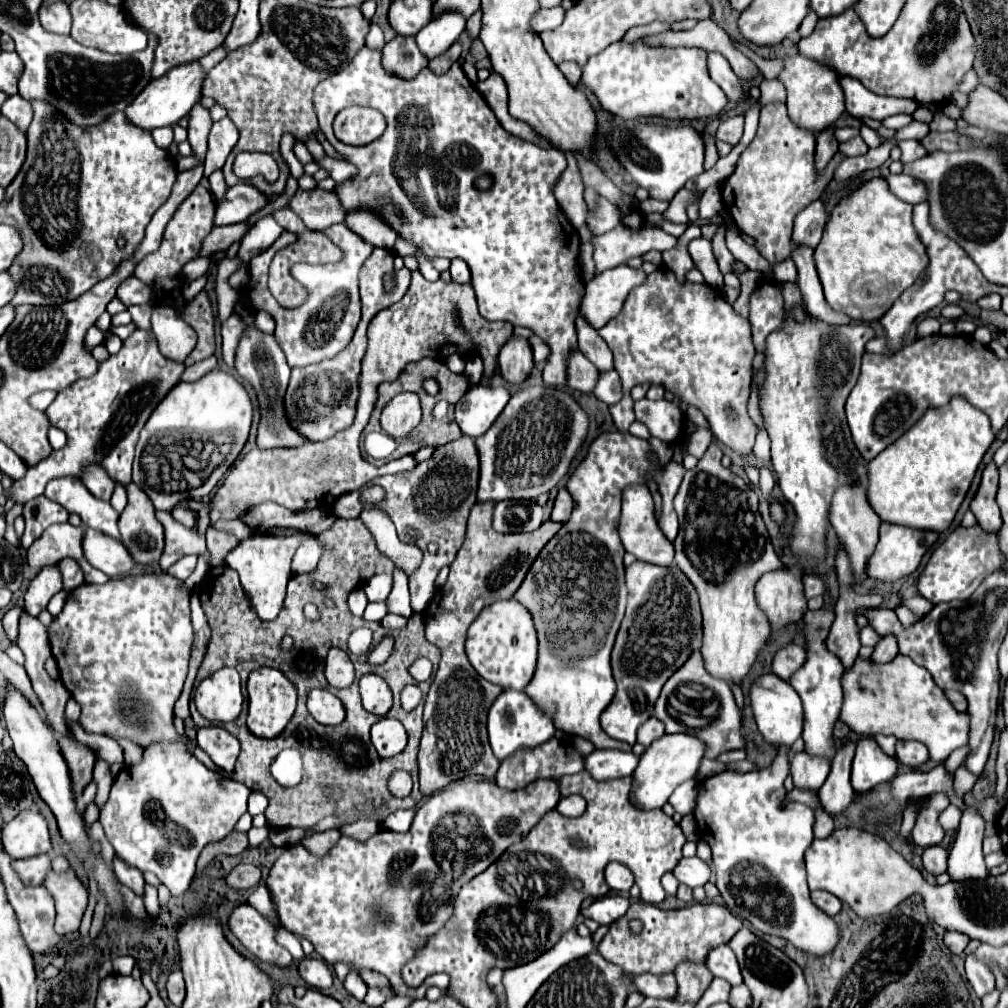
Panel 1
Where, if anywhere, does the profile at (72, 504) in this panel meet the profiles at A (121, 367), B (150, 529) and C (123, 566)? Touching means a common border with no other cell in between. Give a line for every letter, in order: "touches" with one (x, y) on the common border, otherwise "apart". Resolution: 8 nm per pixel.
A: touches (58, 477)
B: touches (118, 527)
C: touches (102, 532)

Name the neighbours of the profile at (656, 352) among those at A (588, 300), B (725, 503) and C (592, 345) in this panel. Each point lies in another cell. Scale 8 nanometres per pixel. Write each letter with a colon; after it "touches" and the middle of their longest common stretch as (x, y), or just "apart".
A: touches (623, 302)
B: touches (719, 444)
C: touches (608, 347)

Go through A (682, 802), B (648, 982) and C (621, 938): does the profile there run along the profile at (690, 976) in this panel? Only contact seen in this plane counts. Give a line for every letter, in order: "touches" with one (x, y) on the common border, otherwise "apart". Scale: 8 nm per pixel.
A: apart
B: touches (676, 983)
C: touches (689, 961)

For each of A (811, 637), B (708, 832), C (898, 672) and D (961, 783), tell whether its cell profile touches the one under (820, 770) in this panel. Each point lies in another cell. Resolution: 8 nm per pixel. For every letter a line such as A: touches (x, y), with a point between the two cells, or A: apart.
A: touches (816, 755)
B: touches (789, 763)
C: apart
D: apart

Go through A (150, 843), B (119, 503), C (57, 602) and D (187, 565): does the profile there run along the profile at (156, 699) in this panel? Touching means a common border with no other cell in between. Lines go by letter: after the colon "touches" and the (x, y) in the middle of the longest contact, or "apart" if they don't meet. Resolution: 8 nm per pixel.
A: touches (172, 743)
B: apart
C: touches (62, 607)
D: touches (174, 576)

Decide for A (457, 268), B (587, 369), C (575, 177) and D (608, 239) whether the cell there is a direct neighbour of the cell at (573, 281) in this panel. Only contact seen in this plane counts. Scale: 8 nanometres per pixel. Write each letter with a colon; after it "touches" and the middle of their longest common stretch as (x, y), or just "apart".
A: touches (466, 264)
B: touches (566, 365)
C: touches (556, 199)
D: touches (579, 236)

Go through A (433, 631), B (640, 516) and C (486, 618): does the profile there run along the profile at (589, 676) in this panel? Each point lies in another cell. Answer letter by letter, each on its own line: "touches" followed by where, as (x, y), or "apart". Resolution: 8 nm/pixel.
A: touches (534, 559)
B: touches (620, 513)
C: touches (536, 636)

